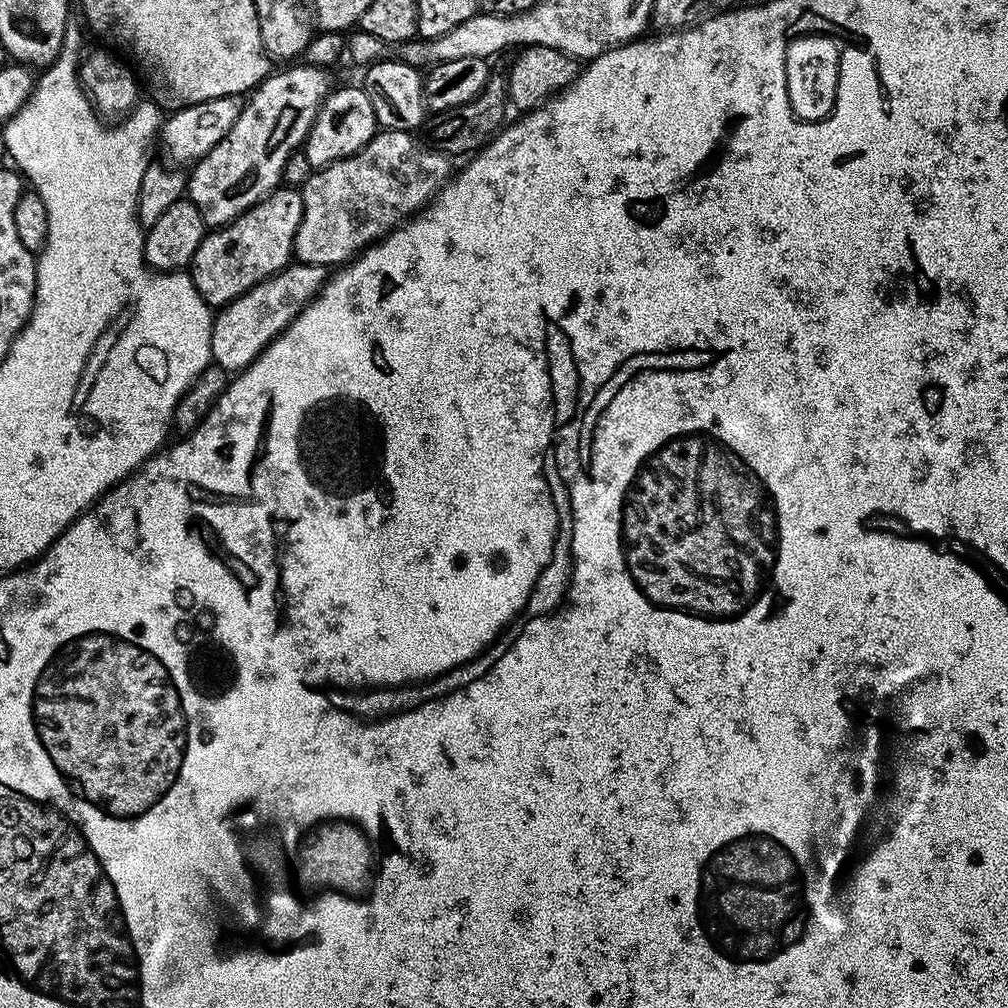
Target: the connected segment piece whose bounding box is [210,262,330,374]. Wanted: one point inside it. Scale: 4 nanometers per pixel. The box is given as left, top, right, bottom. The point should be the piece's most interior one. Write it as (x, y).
(241, 330)

